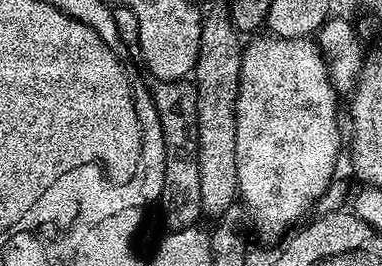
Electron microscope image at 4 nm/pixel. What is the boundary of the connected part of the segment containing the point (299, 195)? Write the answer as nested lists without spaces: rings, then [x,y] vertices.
[[[252,36],[246,42],[241,63],[237,99],[237,183],[239,197],[247,204],[247,213],[256,231],[265,240],[275,241],[294,221],[302,222],[308,216],[307,208],[331,188],[336,180],[339,148],[342,145],[344,148],[345,137],[343,141],[339,134],[340,98],[318,44],[306,37],[259,36]]]

